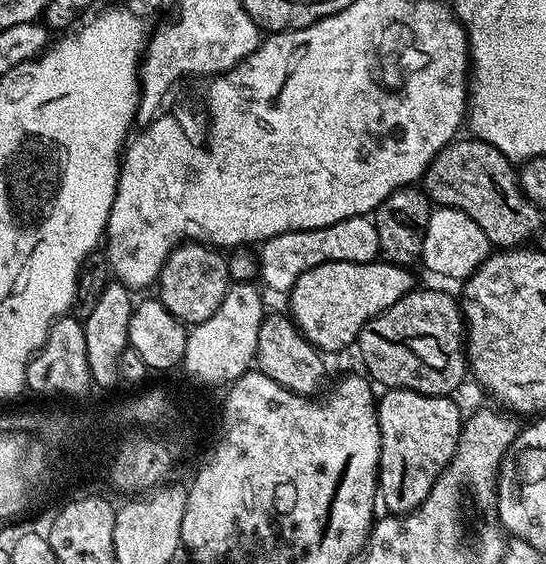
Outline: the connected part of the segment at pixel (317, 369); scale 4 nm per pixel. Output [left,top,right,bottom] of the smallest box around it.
[254,312,325,397]

